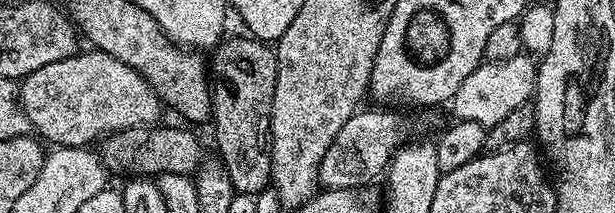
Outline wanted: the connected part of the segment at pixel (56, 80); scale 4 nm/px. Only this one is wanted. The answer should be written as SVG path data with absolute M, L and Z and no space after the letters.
M85 50L73 58L45 64L45 68L29 72L18 83L19 103L31 121L31 130L40 139L48 138L55 146L87 148L108 134L153 126L162 119L163 99L138 72L105 52Z

